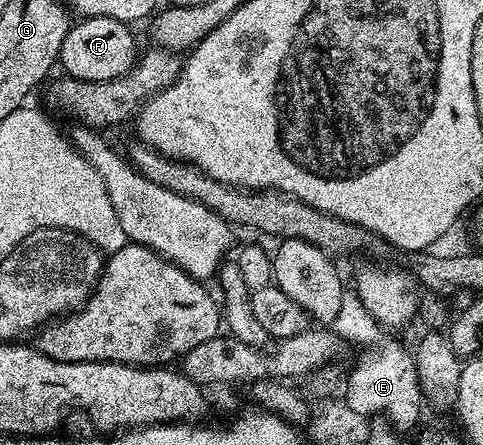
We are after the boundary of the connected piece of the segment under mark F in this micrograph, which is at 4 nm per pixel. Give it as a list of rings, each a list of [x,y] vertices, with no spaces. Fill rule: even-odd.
[[[88,16],[71,23],[64,38],[64,46],[60,46],[58,55],[60,68],[63,68],[61,71],[77,80],[92,82],[104,82],[125,76],[136,63],[134,36],[130,33],[130,28],[129,23],[111,16]]]

